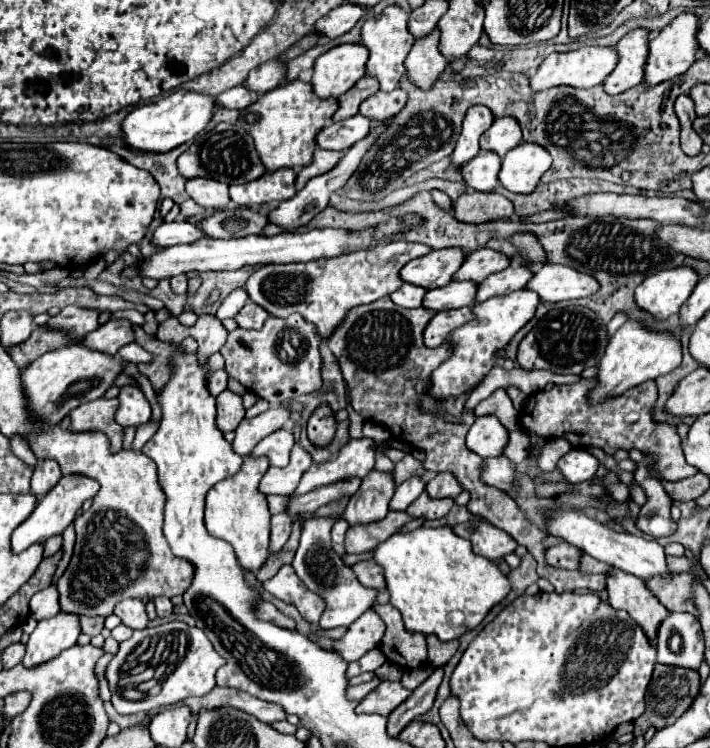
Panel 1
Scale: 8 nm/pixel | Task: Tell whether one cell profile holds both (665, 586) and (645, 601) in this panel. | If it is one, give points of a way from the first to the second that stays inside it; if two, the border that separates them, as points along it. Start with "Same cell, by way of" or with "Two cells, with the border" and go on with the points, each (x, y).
Two cells, with the border (644, 580), (646, 587), (652, 592), (652, 595), (670, 613)

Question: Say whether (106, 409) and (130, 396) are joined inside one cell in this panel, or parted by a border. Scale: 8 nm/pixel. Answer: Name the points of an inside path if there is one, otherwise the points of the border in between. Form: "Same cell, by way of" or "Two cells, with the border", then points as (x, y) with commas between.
Two cells, with the border (117, 398), (119, 399), (119, 409), (118, 411), (116, 411), (115, 420), (116, 423), (119, 423), (124, 428)

